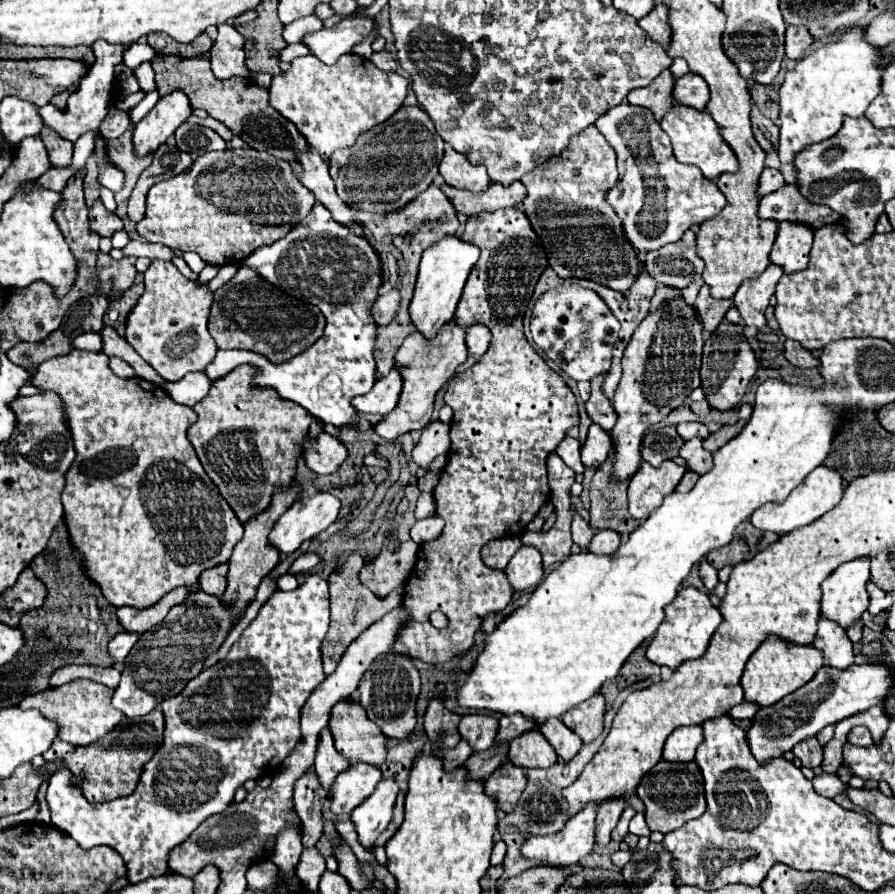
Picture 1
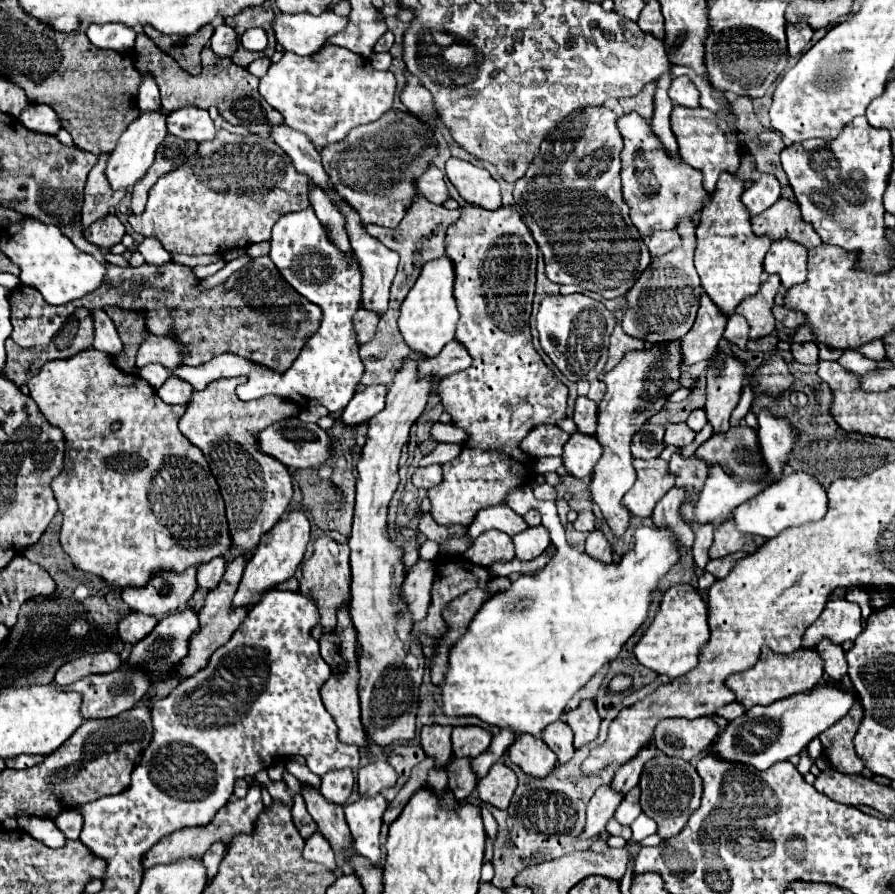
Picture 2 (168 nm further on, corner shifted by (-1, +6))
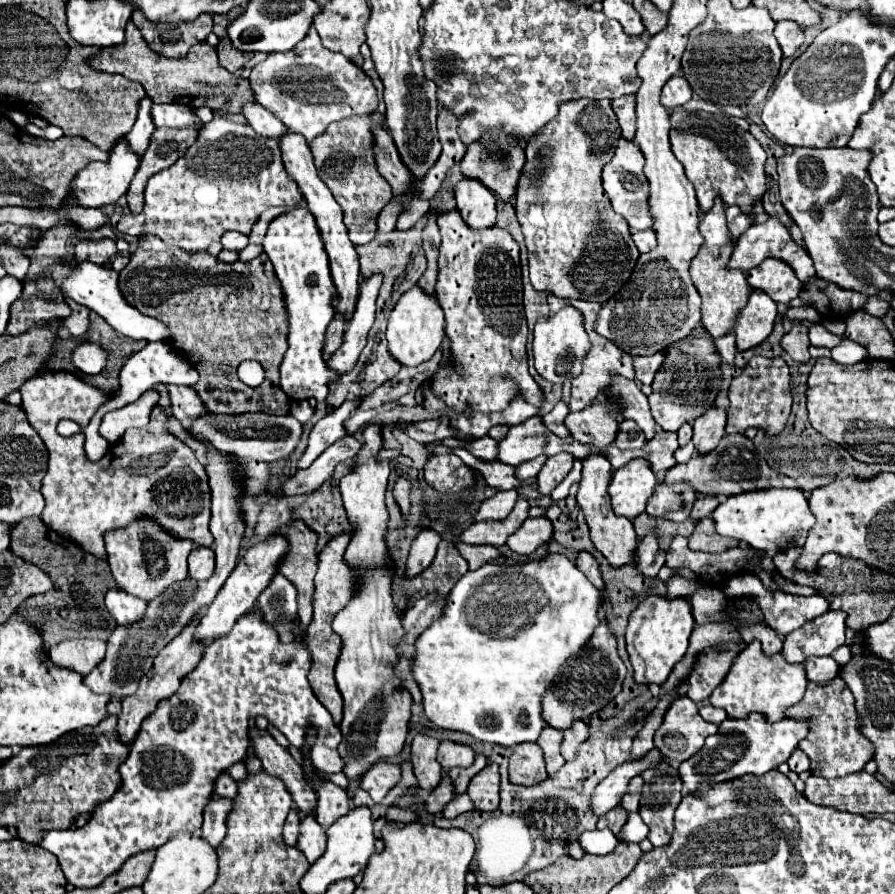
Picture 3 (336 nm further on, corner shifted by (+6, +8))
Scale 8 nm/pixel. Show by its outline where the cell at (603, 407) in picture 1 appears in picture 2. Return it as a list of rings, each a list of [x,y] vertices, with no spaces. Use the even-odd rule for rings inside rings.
[[[580,396],[576,400],[574,422],[580,432],[584,432],[584,434],[596,432],[596,406],[598,406],[598,402],[592,402],[588,396]]]

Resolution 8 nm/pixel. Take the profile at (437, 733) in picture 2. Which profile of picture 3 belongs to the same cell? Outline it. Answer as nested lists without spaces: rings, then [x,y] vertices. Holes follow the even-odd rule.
[[[417,734],[411,744],[411,764],[417,776],[417,784],[427,792],[431,792],[441,782],[441,766],[435,760],[437,748],[439,740],[427,734]]]

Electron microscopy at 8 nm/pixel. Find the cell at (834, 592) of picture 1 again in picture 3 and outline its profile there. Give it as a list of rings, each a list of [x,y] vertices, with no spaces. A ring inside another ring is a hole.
[[[825,612],[823,616],[807,622],[805,626],[793,630],[791,634],[785,636],[785,642],[783,642],[783,656],[789,664],[797,664],[797,662],[803,662],[805,658],[809,656],[831,656],[833,650],[837,650],[839,646],[845,644],[845,618],[847,614],[845,612]]]

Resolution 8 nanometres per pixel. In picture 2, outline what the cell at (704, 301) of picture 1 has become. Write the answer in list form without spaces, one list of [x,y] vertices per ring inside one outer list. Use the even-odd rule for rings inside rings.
[[[708,294],[700,296],[700,308],[696,314],[696,322],[692,330],[682,338],[684,366],[706,362],[722,338],[728,316],[708,298]]]

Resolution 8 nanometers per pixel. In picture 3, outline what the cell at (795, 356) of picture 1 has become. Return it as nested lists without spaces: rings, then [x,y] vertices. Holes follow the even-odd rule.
[[[793,324],[793,328],[783,336],[781,346],[795,362],[809,362],[809,328],[805,324]]]

